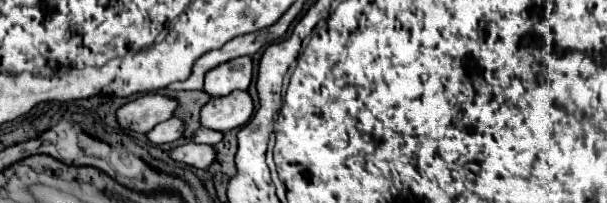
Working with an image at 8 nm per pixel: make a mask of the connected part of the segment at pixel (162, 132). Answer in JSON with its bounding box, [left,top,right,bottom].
[147,117,183,145]

